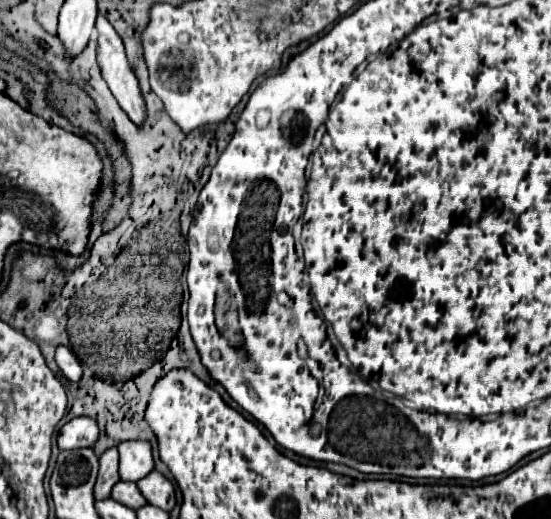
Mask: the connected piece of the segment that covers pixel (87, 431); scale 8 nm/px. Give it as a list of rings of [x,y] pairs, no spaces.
[[[74,417],[62,425],[56,441],[60,449],[80,449],[92,447],[98,437],[98,425],[92,417]]]

